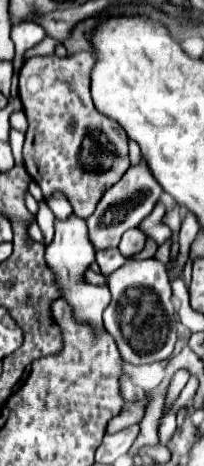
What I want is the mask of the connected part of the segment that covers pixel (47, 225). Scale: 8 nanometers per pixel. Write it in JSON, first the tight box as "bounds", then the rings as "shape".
{"bounds":[37,201,55,245],"shape":[[[39,201],[39,211],[37,211],[37,223],[41,227],[41,231],[45,233],[45,245],[51,243],[54,235],[54,222],[55,216],[47,205],[47,201]]]}

